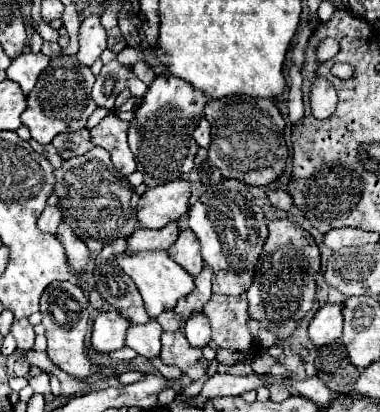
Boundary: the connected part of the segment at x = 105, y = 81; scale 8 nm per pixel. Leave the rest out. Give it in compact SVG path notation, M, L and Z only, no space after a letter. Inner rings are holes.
M112 61L112 63L104 65L100 75L96 77L96 83L92 89L92 99L96 101L98 107L112 111L114 99L124 87L128 87L132 91L132 95L136 95L136 97L144 97L144 93L148 91L148 85L144 85L138 77L134 77L130 67L120 65L118 61Z

